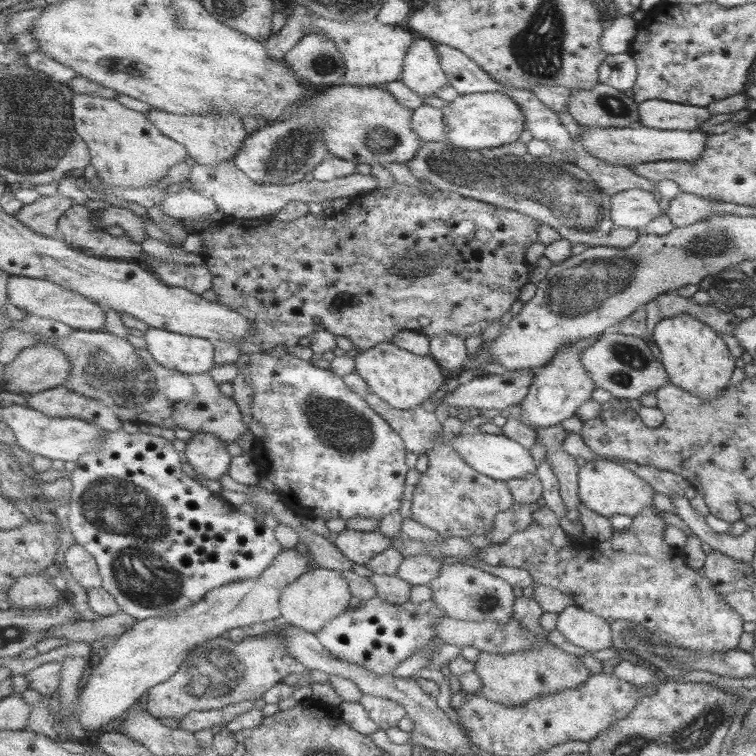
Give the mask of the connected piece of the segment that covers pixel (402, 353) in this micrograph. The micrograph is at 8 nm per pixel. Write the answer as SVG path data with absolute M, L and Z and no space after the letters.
M392 342L382 343L357 356L357 372L366 381L369 390L395 407L410 410L427 405L433 394L441 390L448 379L438 360L431 355L421 356L404 350Z

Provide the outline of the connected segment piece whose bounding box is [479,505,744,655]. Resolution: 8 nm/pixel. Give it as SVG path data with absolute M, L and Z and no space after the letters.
M544 505L533 514L533 522L528 528L514 533L504 544L481 548L479 556L494 566L506 565L528 570L534 584L555 588L574 600L576 607L594 613L608 624L614 621L634 621L659 636L666 644L678 645L703 655L721 655L738 649L744 619L722 600L701 571L687 565L688 559L683 549L665 543L663 534L668 525L661 515L663 512L659 512L653 505L634 516L630 528L614 531L605 541L592 538L579 541L560 527L556 511Z

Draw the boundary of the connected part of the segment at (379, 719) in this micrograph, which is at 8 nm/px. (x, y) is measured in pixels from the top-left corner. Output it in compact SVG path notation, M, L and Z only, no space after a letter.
M365 694L361 703L367 708L370 716L379 724L380 728L385 731L398 726L404 718L409 716L407 708L391 698Z

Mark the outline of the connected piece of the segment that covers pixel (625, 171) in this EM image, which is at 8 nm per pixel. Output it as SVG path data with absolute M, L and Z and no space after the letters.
M590 153L577 156L575 165L586 171L595 184L609 195L630 189L642 189L650 192L658 189L658 183L636 174L629 167L608 164Z

